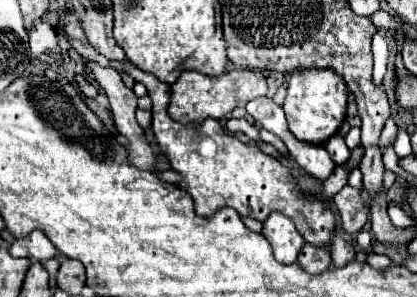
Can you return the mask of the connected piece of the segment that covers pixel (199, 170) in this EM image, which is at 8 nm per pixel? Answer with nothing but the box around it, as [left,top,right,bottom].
[66,36,335,246]

